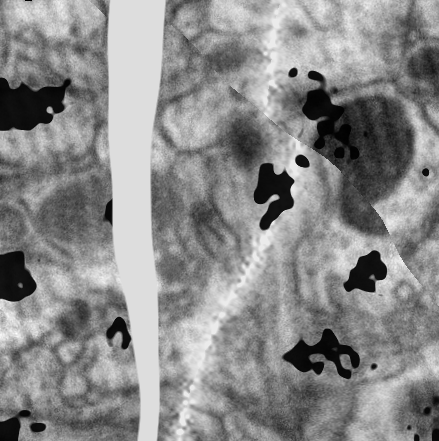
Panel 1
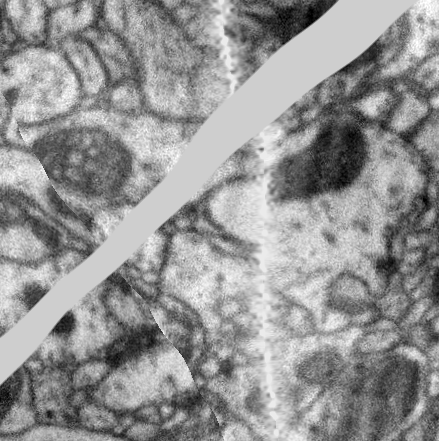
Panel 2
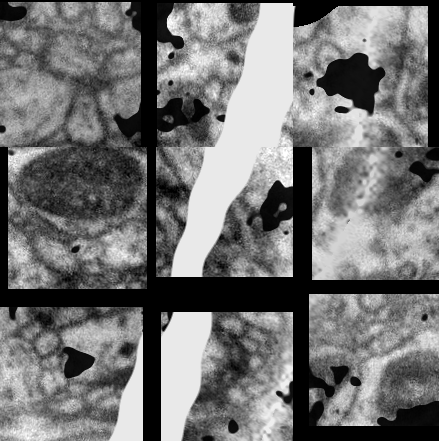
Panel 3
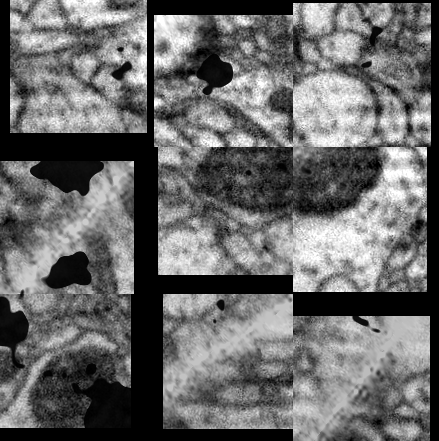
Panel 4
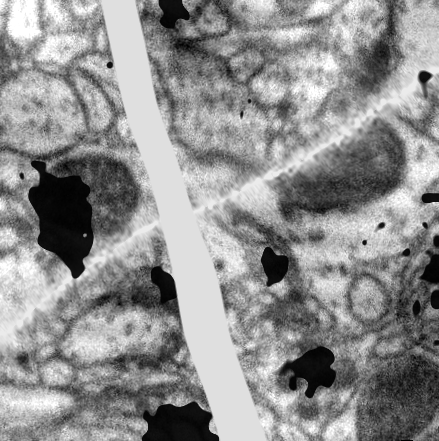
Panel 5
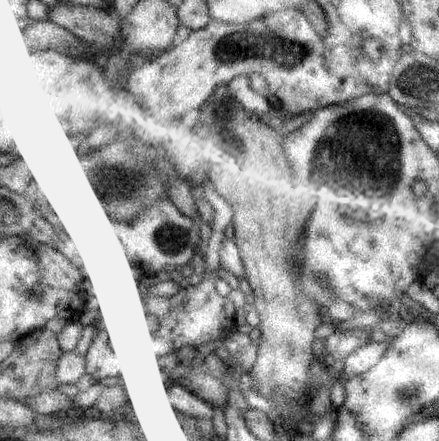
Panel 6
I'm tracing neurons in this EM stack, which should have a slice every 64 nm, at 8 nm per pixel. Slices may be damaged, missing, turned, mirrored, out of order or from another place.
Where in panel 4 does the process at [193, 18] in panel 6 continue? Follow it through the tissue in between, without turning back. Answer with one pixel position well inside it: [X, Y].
[49, 15]

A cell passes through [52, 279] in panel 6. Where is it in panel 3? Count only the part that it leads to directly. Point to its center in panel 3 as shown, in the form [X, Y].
[53, 253]

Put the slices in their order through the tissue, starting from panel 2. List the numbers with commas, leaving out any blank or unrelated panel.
2, 5, 4, 3, 1, 6

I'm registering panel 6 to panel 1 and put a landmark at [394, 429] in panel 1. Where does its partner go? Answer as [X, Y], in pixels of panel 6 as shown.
[377, 417]

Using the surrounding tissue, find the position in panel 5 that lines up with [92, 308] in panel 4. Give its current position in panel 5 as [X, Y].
[413, 321]

